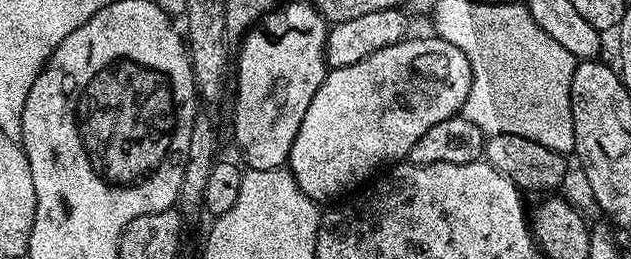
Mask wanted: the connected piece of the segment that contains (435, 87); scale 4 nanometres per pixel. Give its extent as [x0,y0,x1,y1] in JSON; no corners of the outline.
[287,34,472,202]

